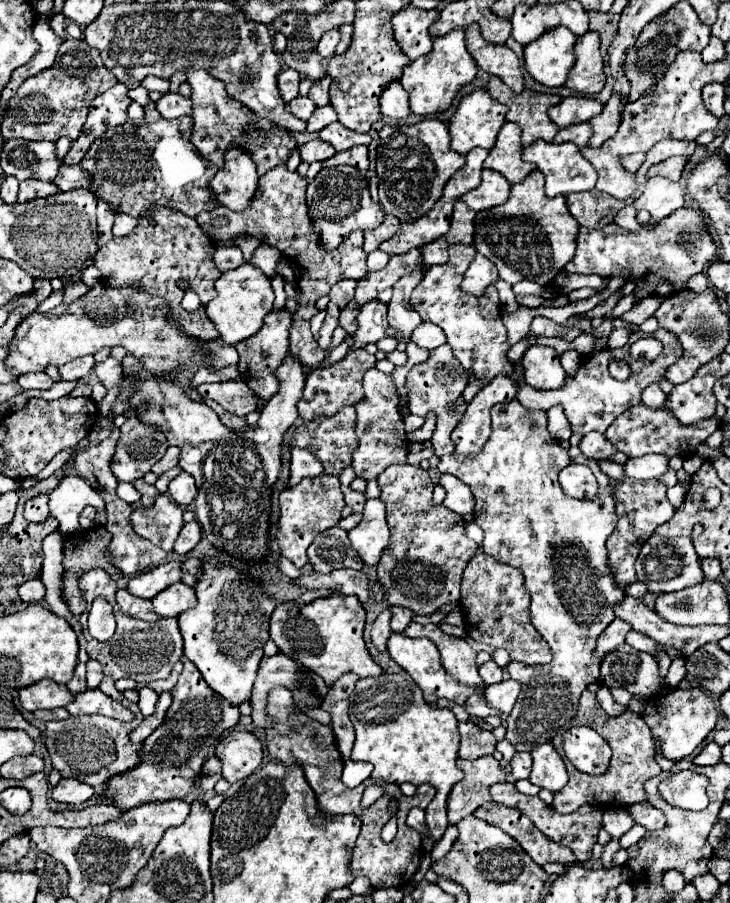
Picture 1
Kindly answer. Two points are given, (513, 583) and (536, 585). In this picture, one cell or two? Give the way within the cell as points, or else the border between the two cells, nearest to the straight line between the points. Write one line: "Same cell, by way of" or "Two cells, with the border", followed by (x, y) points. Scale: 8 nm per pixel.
Two cells, with the border (486, 555), (522, 572), (526, 590), (531, 598), (529, 611), (530, 620), (534, 625)

